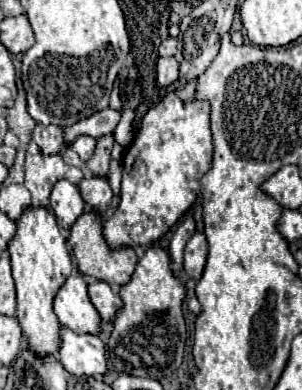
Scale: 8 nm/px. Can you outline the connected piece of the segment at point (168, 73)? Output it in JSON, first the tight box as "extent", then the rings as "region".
{"extent":[157,56,179,86],"region":[[[169,56],[169,58],[159,58],[157,60],[157,82],[159,86],[169,86],[179,78],[179,62]]]}

